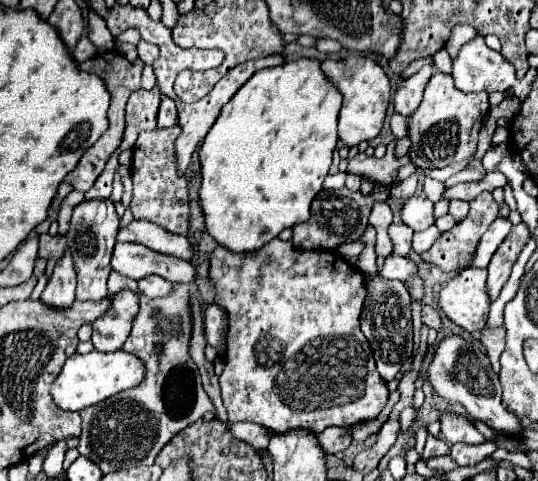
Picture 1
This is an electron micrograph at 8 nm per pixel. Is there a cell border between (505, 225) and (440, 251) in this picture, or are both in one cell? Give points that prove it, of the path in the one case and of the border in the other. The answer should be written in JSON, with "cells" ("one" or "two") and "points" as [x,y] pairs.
{"cells":"two","points":[[470,267],[475,250],[483,234],[487,232],[494,219],[498,217]]}

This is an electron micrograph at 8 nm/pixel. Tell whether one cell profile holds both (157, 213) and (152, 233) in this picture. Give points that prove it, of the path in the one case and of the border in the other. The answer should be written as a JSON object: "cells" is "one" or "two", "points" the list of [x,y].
{"cells":"two","points":[[135,219],[153,222],[153,224],[158,224],[159,226],[161,226],[162,229],[165,229],[166,231],[169,231],[173,234],[186,235]]}

